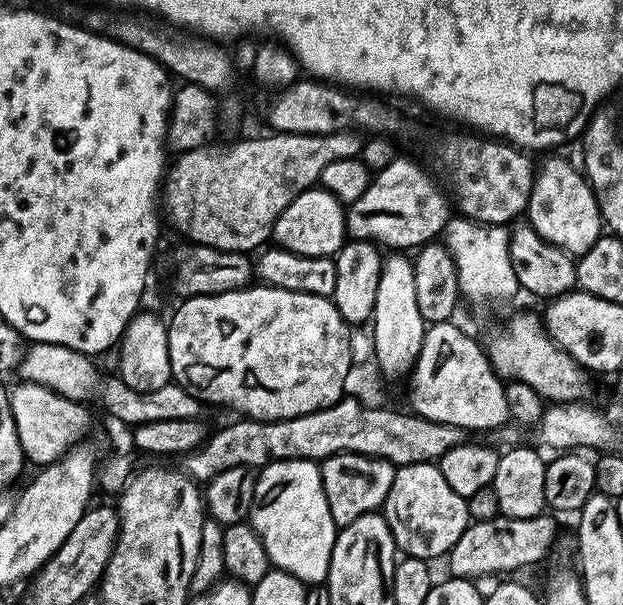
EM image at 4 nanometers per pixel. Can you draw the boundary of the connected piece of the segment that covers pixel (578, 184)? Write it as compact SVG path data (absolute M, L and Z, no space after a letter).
M559 154L548 155L551 157L538 165L525 218L547 242L565 250L572 258L578 258L604 235L603 215L586 175L576 165L575 169L565 157L555 155Z

